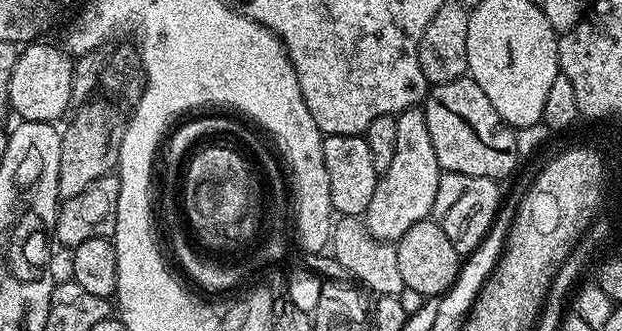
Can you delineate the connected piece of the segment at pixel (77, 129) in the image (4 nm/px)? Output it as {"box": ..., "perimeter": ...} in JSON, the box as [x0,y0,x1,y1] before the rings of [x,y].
{"box":[59,99,126,201],"perimeter":[[[90,99],[72,114],[73,122],[64,126],[59,151],[59,191],[61,201],[79,195],[100,177],[110,176],[117,168],[119,147],[125,134],[126,118],[113,105],[105,101]]]}

